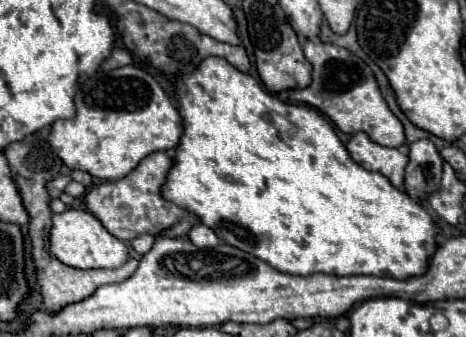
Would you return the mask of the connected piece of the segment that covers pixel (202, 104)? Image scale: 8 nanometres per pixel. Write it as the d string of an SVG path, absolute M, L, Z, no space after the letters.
M205 57L199 67L191 73L179 73L175 77L175 105L183 121L183 135L179 139L179 145L175 147L173 165L167 173L167 181L161 187L161 197L179 205L187 213L195 215L203 225L215 231L219 241L229 243L241 251L247 251L263 261L267 261L271 267L289 273L289 275L313 275L313 273L329 273L329 275L379 275L379 277L393 277L393 279L407 279L413 275L421 275L425 271L425 263L435 253L435 233L437 227L427 213L423 205L419 205L409 195L401 193L397 187L389 183L387 177L381 173L373 173L363 169L359 163L355 163L339 137L335 135L333 127L311 107L307 105L295 105L295 103L283 103L277 95L267 93L267 89L261 87L259 81L255 81L251 75L239 71L227 59L223 57Z

